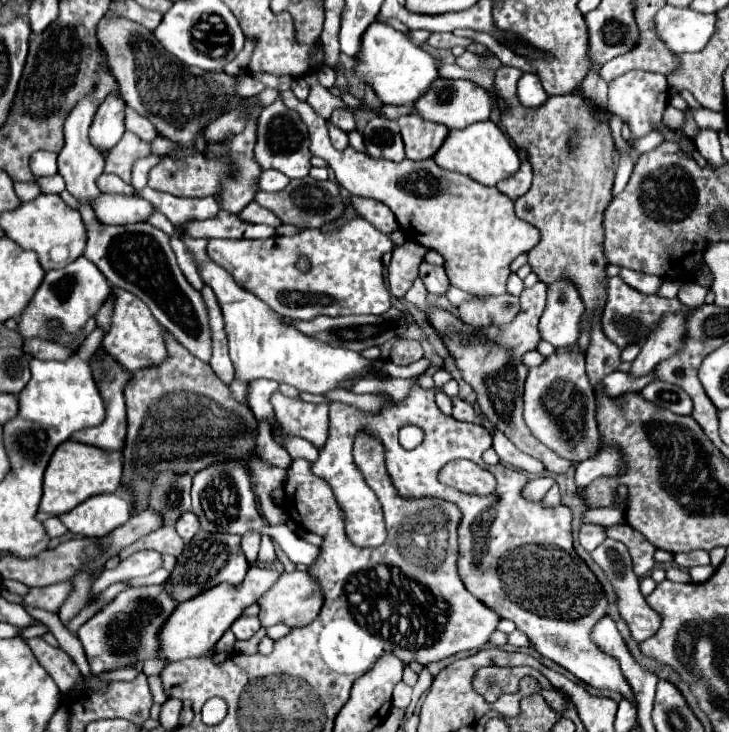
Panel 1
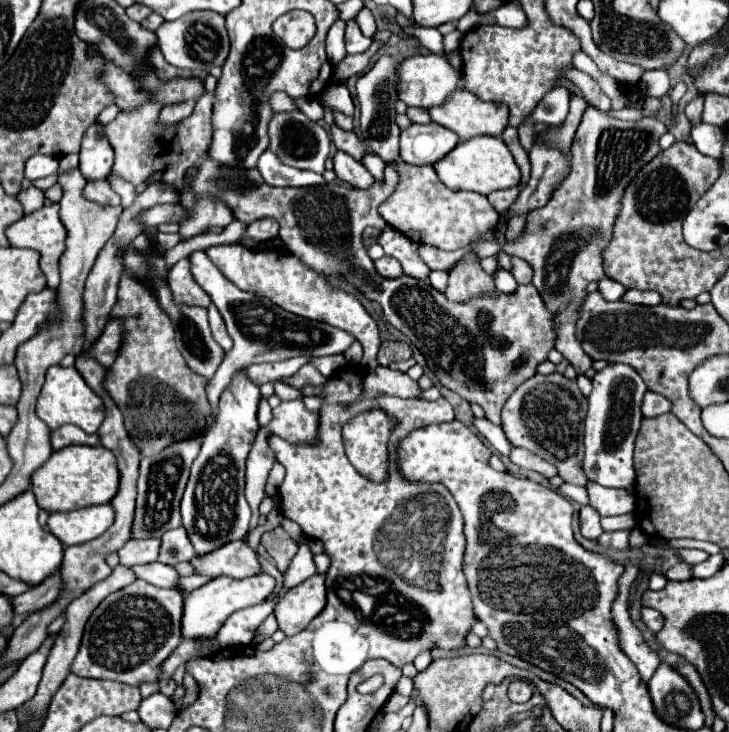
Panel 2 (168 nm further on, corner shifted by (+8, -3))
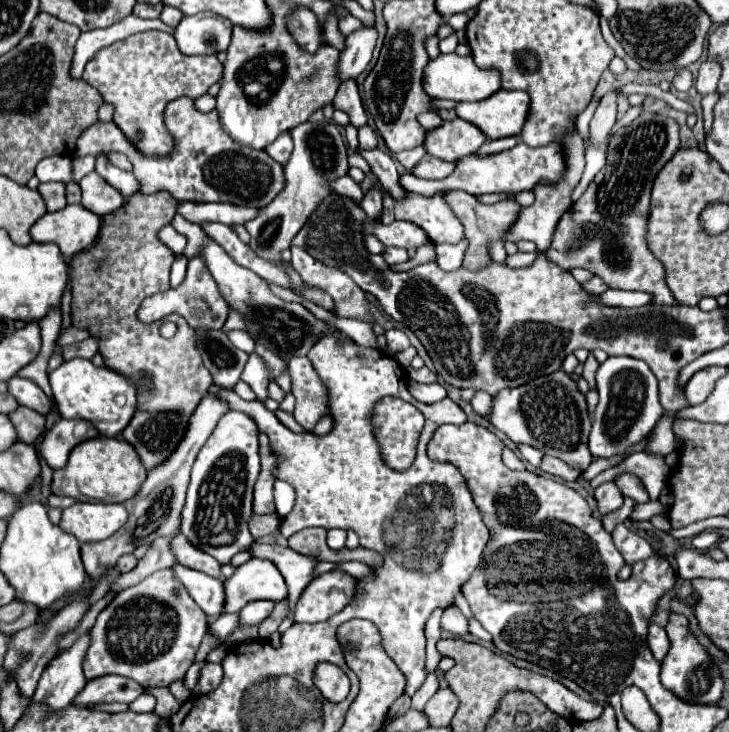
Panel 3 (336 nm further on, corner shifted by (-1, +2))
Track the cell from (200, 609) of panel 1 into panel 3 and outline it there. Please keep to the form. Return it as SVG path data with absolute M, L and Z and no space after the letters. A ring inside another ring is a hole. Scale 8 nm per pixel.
M252 558L240 568L234 576L224 582L226 588L226 614L240 612L252 600L272 600L280 602L288 596L288 586L284 576L270 560Z

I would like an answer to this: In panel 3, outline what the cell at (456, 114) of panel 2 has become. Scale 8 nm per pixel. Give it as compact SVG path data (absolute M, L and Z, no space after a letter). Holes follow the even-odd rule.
M500 90L496 96L490 96L488 100L480 102L460 102L456 106L456 114L472 124L476 124L488 140L506 138L506 136L520 136L530 112L530 96L522 90Z

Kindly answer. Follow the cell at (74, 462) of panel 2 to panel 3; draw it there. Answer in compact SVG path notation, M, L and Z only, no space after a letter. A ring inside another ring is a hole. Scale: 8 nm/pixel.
M96 436L92 440L86 440L84 444L78 444L72 450L68 464L60 468L60 472L54 472L52 492L58 496L76 498L78 502L126 502L138 494L144 480L146 468L140 462L132 444L118 438Z

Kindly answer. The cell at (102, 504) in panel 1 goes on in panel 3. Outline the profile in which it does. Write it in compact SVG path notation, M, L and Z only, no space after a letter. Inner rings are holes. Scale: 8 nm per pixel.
M78 502L62 512L60 528L74 534L80 542L110 538L128 520L124 504L86 504Z

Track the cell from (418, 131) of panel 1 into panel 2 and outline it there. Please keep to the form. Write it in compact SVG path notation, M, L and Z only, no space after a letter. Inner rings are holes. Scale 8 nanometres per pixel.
M437 123L409 125L401 131L401 159L411 165L431 165L457 143L459 137Z

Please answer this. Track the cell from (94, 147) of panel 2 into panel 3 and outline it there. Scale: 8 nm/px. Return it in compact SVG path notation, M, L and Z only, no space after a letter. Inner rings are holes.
M102 154L96 158L96 172L110 184L114 186L118 192L122 192L124 196L132 196L136 192L140 192L140 184L136 180L136 176L132 172L120 170L114 164L108 162L108 158Z

